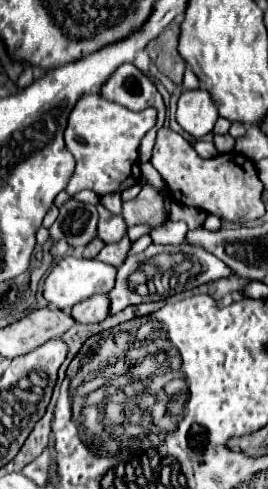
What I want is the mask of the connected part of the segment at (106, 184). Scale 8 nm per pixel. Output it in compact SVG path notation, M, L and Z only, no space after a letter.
M84 95L70 113L68 127L64 131L66 149L76 159L76 171L66 187L68 195L76 195L82 189L92 189L98 195L120 193L138 183L138 145L142 137L156 123L155 108L141 112L130 111L118 103L110 103L96 95Z

